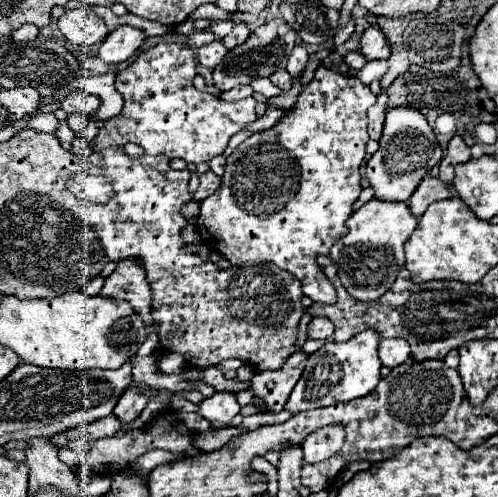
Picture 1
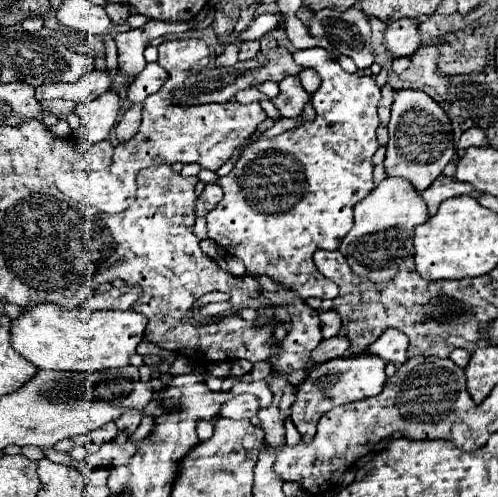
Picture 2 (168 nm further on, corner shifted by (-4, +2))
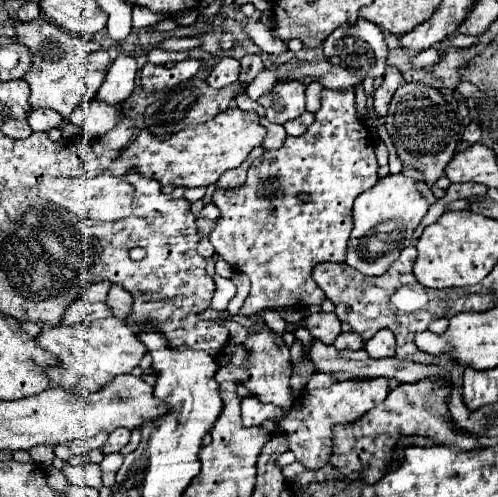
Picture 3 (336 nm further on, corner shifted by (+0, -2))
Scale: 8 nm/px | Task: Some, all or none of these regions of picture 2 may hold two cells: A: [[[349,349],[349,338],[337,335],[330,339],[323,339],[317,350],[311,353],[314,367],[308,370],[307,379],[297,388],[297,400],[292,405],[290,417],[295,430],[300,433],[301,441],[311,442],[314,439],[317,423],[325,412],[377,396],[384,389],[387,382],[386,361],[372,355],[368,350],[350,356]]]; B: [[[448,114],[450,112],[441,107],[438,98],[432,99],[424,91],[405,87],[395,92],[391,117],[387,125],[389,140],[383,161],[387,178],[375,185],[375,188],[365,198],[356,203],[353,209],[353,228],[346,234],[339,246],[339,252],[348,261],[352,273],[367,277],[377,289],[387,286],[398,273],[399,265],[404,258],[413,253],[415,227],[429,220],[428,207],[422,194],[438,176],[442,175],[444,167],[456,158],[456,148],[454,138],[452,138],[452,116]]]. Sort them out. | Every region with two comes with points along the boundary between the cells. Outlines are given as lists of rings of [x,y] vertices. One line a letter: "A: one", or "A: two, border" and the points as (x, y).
A: two, border (349, 356), (334, 357), (317, 363), (314, 366)
B: two, border (387, 176), (404, 177), (421, 194)

